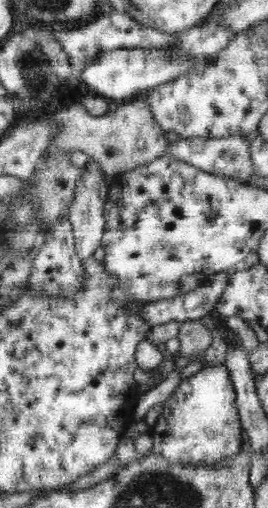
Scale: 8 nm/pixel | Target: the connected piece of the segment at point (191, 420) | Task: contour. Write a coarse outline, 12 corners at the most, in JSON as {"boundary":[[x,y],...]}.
{"boundary":[[205,365],[163,404],[151,453],[214,469],[242,448],[228,369]]}

